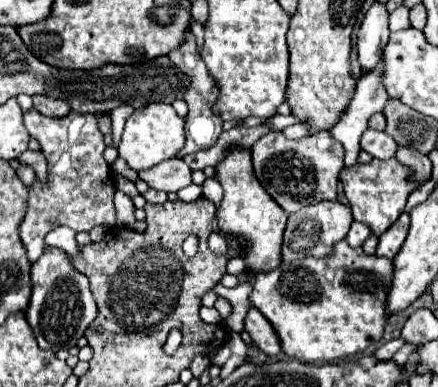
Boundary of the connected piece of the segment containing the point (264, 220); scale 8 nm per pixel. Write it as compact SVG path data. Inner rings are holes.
M229 147L221 163L215 165L215 177L225 189L223 201L217 209L217 221L221 231L229 235L237 235L247 241L245 247L245 263L253 273L271 271L281 265L281 241L287 223L287 213L273 201L273 197L261 187L255 177L251 163L251 149L245 147Z

